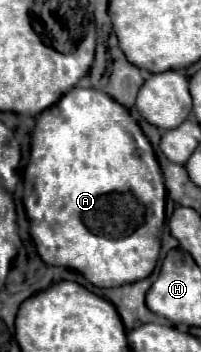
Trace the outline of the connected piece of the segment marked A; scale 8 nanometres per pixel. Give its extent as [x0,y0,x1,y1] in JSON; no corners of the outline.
[24,87,167,287]

